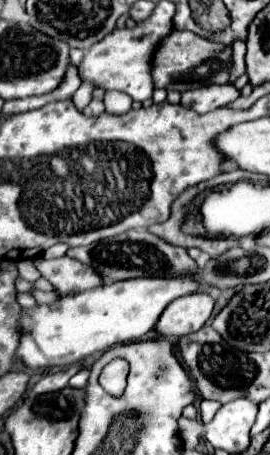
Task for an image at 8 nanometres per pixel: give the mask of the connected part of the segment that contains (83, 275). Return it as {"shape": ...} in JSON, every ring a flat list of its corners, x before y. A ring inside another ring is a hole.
{"shape":[[68,256,56,260,40,258,34,264,40,270,40,274,54,286,58,296,70,296,84,290,92,290,106,282,92,266]]}

